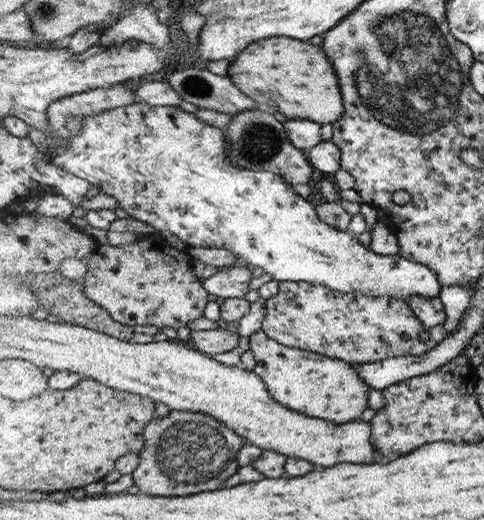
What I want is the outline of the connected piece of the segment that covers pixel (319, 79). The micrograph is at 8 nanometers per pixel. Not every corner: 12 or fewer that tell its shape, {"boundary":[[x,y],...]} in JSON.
{"boundary":[[261,39],[227,75],[287,120],[345,113],[321,46]]}

